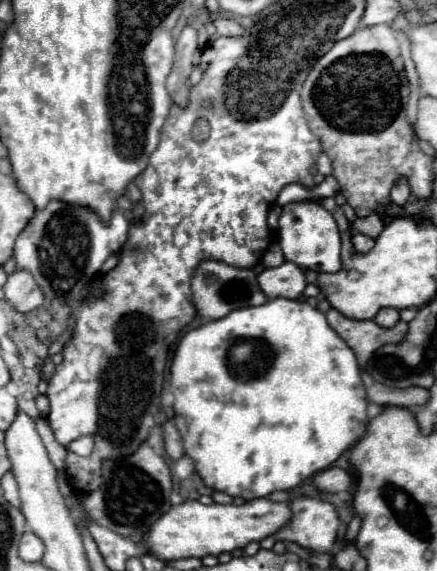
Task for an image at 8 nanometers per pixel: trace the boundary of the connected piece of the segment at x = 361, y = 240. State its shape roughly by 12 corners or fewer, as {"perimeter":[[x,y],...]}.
{"perimeter":[[354,234],[352,244],[356,252],[366,254],[374,246],[374,238]]}

